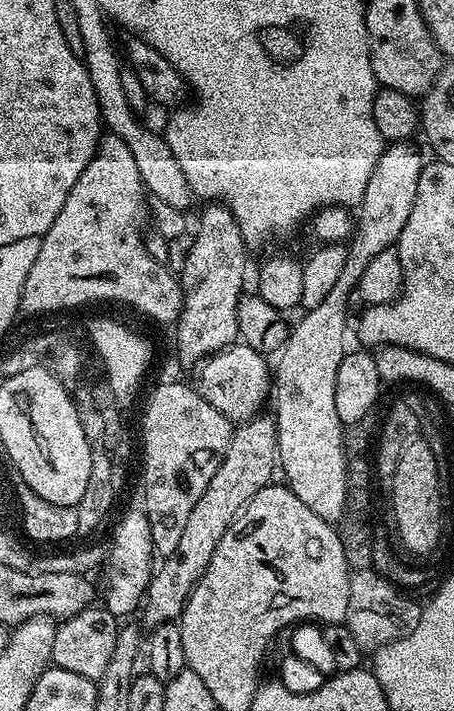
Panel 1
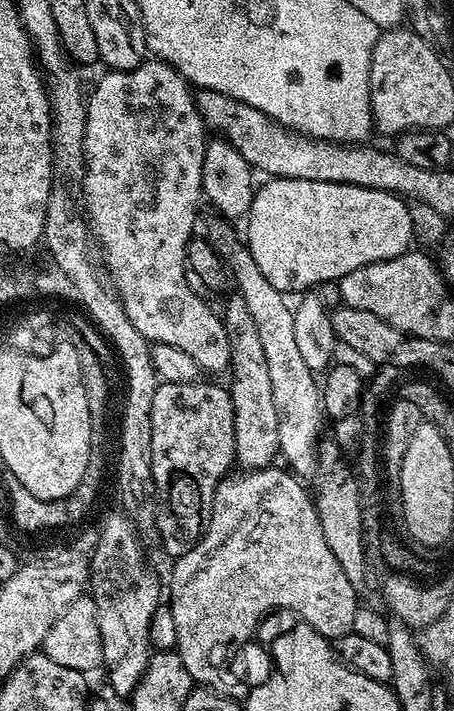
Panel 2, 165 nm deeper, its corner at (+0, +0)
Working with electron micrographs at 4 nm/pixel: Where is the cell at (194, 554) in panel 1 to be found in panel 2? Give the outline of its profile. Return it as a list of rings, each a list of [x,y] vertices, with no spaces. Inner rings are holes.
[[[239,294],[232,297],[222,307],[222,319],[226,330],[226,342],[230,345],[230,391],[232,394],[232,405],[234,406],[234,446],[236,447],[235,463],[241,464],[241,469],[255,470],[266,468],[277,459],[280,451],[278,442],[278,412],[274,410],[274,393],[270,387],[270,373],[266,367],[266,353],[262,350],[262,342],[258,335],[258,329],[254,326],[254,318],[250,314],[246,302],[242,302]]]

